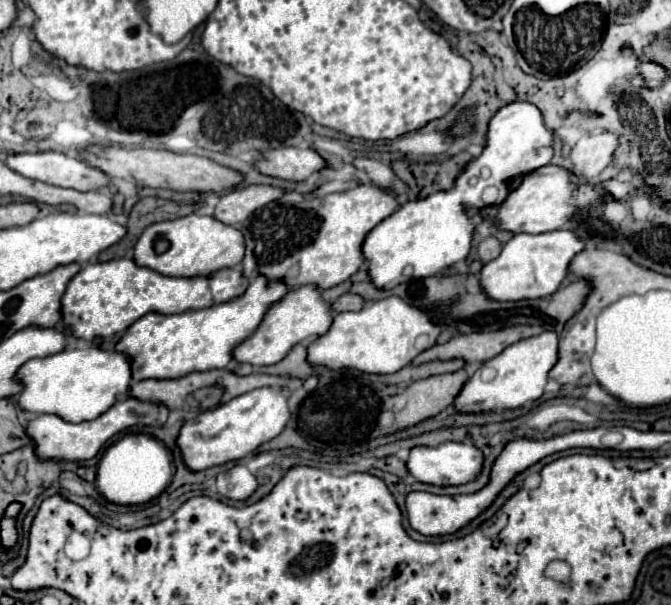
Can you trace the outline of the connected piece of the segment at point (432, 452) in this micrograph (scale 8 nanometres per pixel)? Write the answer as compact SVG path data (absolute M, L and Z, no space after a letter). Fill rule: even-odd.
M445 442L435 448L417 446L409 452L407 468L419 482L425 482L425 484L433 484L433 486L467 484L479 476L483 468L483 452L469 442Z

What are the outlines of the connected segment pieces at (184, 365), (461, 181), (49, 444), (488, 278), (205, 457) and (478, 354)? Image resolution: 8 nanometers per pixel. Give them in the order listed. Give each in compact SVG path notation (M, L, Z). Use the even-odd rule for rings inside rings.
M257 276L249 284L245 294L231 302L169 316L155 312L145 314L123 332L123 336L115 344L115 352L121 352L129 358L131 376L135 380L173 380L183 378L191 372L225 368L233 358L233 344L239 344L241 340L245 340L245 336L251 336L257 330L261 316L265 316L269 304L281 300L285 292L287 286L283 282L273 282Z
M511 102L511 104L503 106L489 122L487 144L485 144L483 154L479 158L475 158L471 164L467 164L465 172L461 172L461 176L457 178L457 184L451 190L437 192L425 200L407 202L405 206L397 208L389 218L385 218L381 224L377 224L365 236L361 252L363 252L365 262L369 264L367 272L369 272L371 284L377 286L379 290L391 290L397 284L403 284L405 280L427 278L427 276L433 276L435 272L449 268L453 262L465 260L469 254L469 248L471 248L471 234L473 234L475 226L479 222L483 222L483 218L479 214L475 214L475 218L469 218L469 208L479 210L485 206L483 192L487 188L493 186L493 188L497 188L497 192L505 194L519 184L519 180L521 180L521 176L525 176L525 172L533 172L533 170L549 164L551 158L553 158L553 132L543 124L543 116L537 110L537 106L533 106L529 102Z
M127 398L123 402L117 402L115 406L111 406L107 412L103 412L99 418L89 420L89 422L79 422L79 424L71 424L61 420L59 416L53 414L41 414L33 420L28 420L29 415L23 414L19 423L25 428L27 436L33 440L35 444L35 454L39 460L71 460L71 462L81 462L81 460L91 460L101 448L103 444L113 438L117 432L133 426L133 424L145 424L145 426L163 426L167 420L167 406L163 404L153 404L153 402L141 402L135 398Z
M553 230L545 234L515 234L501 250L501 254L483 264L479 282L489 300L517 302L553 294L569 276L569 262L583 250L583 242L571 230Z
M257 388L213 410L205 410L191 420L185 420L177 436L177 446L181 450L181 458L187 470L201 472L225 462L245 458L247 454L257 450L263 442L269 442L275 436L279 436L287 420L289 420L289 410L283 392L273 388Z
M513 326L497 332L473 332L423 350L419 356L413 358L411 364L419 366L431 360L453 360L453 358L461 358L465 360L465 364L481 364L485 360L491 360L499 352L503 352L507 346L519 342L521 338L537 336L541 332L543 328L537 326L523 326L523 328Z

